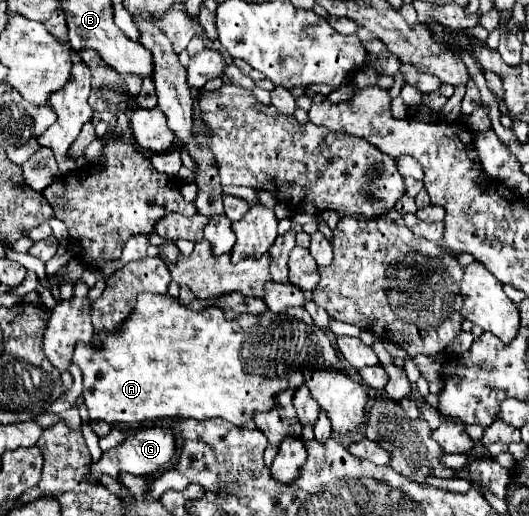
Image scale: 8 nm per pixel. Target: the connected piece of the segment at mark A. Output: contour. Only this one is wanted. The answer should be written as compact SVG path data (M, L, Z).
M139 293L135 309L131 313L131 317L123 323L123 327L117 333L99 333L93 337L93 341L95 339L101 339L101 349L93 349L91 343L89 345L77 345L75 355L73 355L73 363L79 365L81 373L83 373L83 385L85 385L83 397L85 397L85 405L89 409L89 417L93 421L105 421L105 423L139 423L139 421L147 421L147 419L165 419L165 417L185 417L185 419L205 421L205 419L221 417L221 419L231 421L235 425L243 425L245 421L251 421L257 411L271 411L273 407L277 407L277 395L279 395L279 391L285 389L285 375L295 373L295 371L305 371L305 369L317 371L317 369L321 369L321 365L343 371L341 361L339 361L335 349L331 347L327 333L315 325L313 317L303 307L291 307L291 309L287 309L287 313L271 313L271 309L267 309L261 315L241 313L237 319L225 319L225 311L221 307L215 307L215 305L209 305L201 311L191 311L171 295Z

